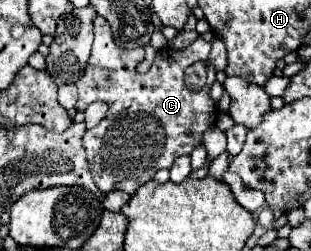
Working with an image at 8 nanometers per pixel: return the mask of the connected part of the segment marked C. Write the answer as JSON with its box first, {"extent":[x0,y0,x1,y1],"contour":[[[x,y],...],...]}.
{"extent":[75,16,217,194],"contour":[[[101,16],[95,18],[95,42],[93,42],[91,58],[87,62],[85,74],[75,82],[79,88],[79,100],[75,107],[77,110],[84,111],[95,100],[103,100],[109,104],[107,116],[95,128],[87,130],[83,136],[83,146],[87,150],[89,168],[91,168],[93,180],[101,192],[107,194],[113,190],[121,190],[121,192],[133,194],[141,184],[149,182],[157,170],[171,168],[175,158],[189,156],[197,146],[201,146],[203,132],[207,128],[211,128],[217,120],[217,106],[209,98],[209,88],[215,82],[215,68],[207,66],[207,84],[203,86],[203,90],[199,90],[195,94],[185,88],[183,72],[187,66],[191,66],[195,62],[207,62],[209,50],[211,50],[211,44],[203,38],[197,38],[191,46],[187,46],[183,50],[161,48],[157,52],[149,72],[139,74],[135,70],[135,66],[143,60],[143,48],[135,48],[135,50],[121,48],[113,38],[113,32],[111,32],[111,26],[107,24],[107,20],[103,20]]]}

